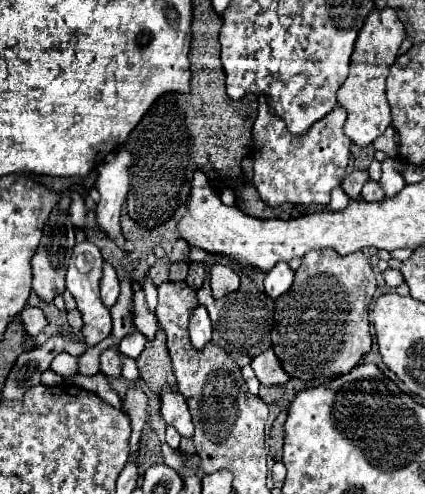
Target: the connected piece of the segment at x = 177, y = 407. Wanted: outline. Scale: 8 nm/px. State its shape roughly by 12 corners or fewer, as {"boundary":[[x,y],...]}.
{"boundary":[[161,388],[159,412],[181,436],[193,436],[191,414],[177,388]]}

